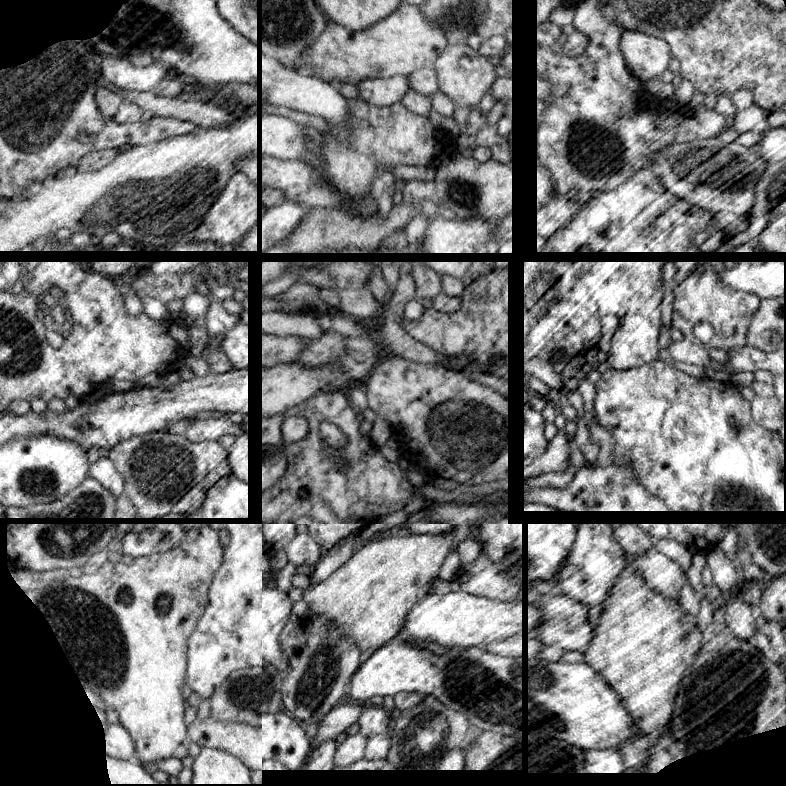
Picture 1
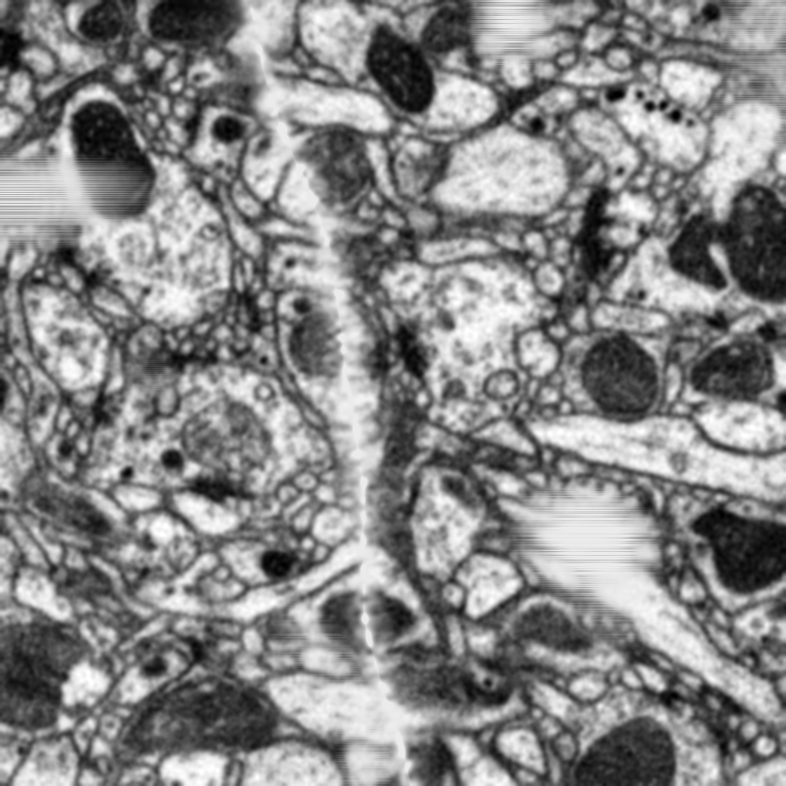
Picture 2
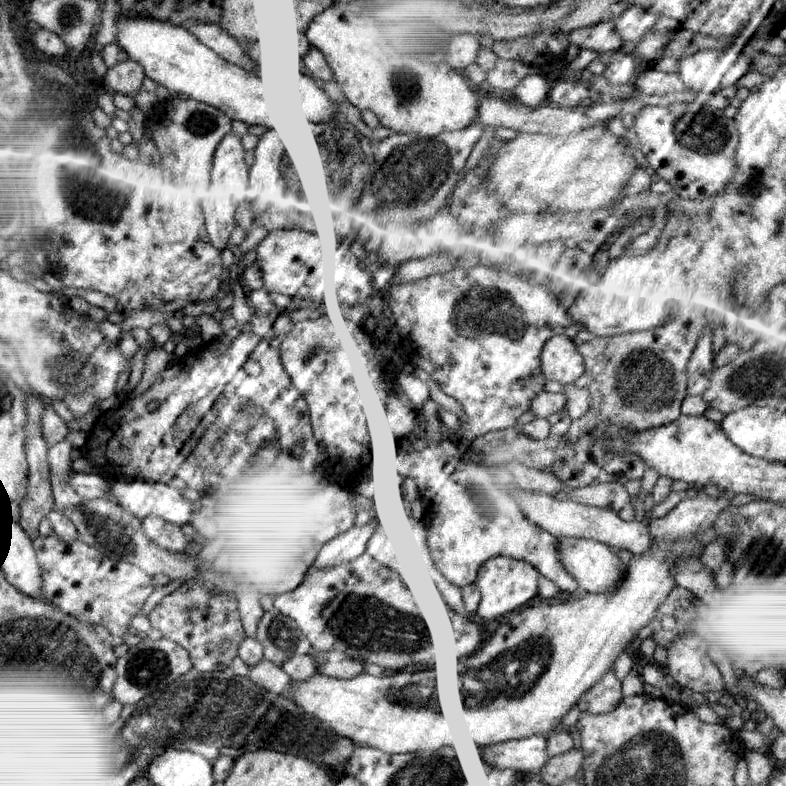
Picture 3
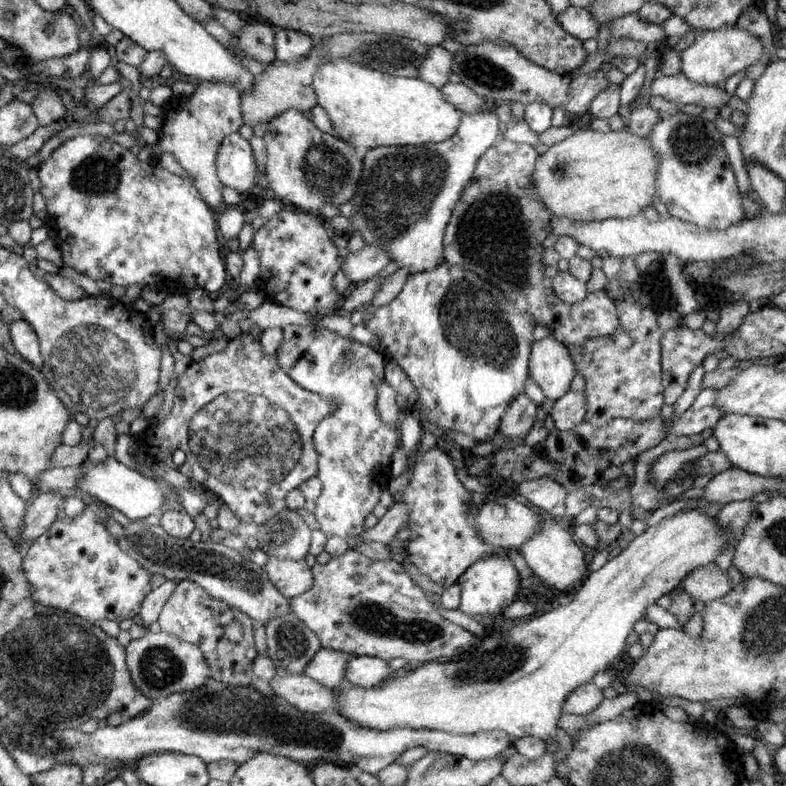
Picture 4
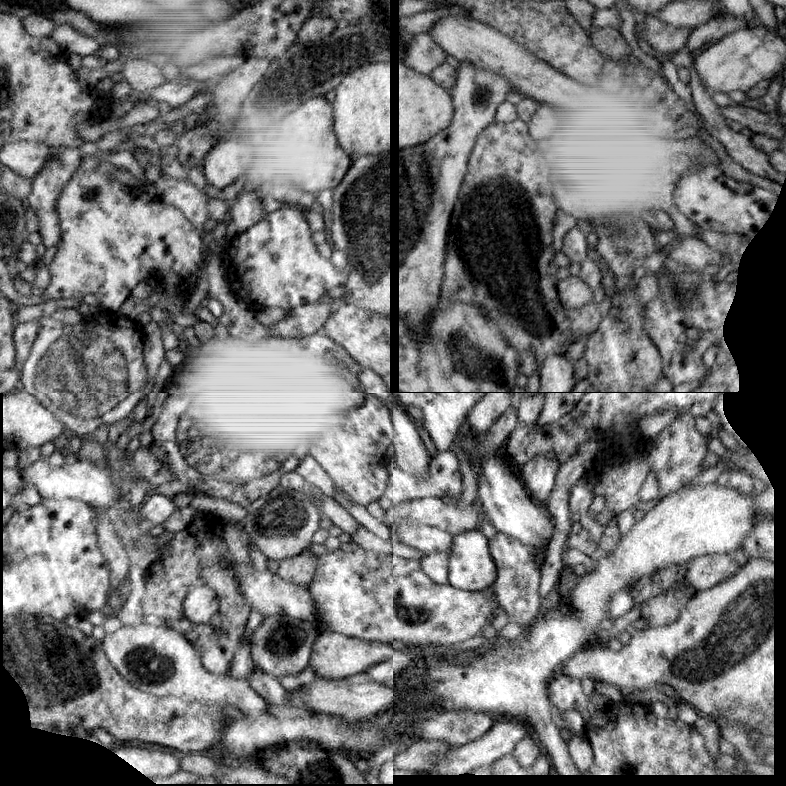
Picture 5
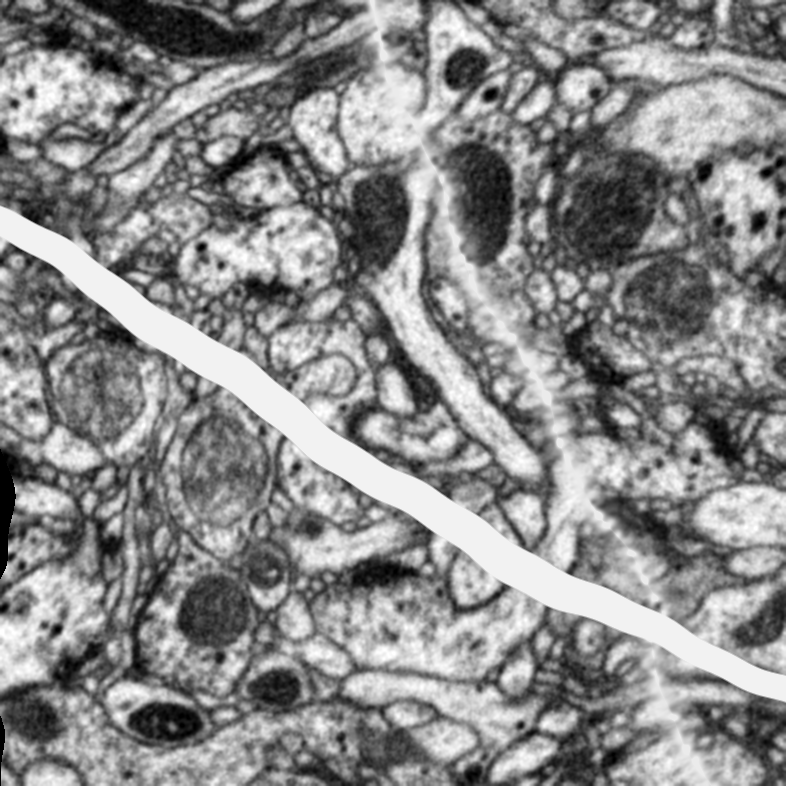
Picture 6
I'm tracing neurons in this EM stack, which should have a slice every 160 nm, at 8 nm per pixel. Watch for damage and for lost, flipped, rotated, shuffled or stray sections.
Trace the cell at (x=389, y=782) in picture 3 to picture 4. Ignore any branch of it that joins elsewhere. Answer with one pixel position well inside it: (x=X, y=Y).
(x=435, y=776)

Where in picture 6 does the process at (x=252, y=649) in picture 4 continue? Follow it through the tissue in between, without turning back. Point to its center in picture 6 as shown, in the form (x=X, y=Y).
(x=200, y=621)

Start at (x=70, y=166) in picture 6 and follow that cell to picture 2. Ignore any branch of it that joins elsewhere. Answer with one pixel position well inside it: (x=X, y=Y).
(x=2, y=123)

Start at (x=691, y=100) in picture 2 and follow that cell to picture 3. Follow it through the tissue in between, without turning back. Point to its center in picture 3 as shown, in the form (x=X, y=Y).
(x=708, y=71)

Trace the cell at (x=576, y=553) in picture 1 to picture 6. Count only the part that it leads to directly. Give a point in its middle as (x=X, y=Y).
(x=227, y=150)

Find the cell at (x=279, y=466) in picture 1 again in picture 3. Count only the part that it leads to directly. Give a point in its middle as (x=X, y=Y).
(x=562, y=362)

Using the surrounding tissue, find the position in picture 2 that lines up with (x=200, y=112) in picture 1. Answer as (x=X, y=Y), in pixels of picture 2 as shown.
(x=492, y=693)

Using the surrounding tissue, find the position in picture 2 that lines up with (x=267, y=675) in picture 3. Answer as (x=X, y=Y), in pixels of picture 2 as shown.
(x=272, y=676)

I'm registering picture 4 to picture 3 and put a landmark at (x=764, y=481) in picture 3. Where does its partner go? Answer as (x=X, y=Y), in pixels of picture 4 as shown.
(x=747, y=482)

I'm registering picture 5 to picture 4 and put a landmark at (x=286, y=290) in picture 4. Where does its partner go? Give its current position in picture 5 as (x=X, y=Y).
(x=267, y=289)

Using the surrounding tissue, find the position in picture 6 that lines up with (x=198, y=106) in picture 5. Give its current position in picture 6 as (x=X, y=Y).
(x=209, y=97)

